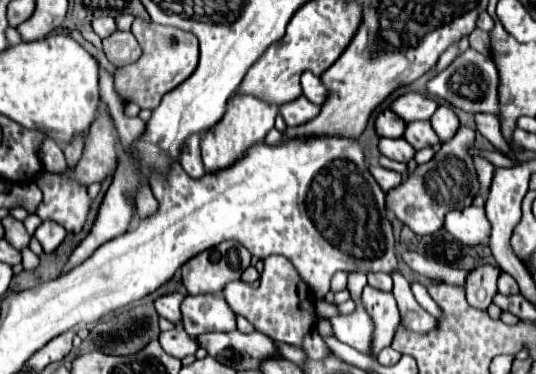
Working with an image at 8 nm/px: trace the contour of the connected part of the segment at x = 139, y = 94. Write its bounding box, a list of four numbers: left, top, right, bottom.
[113,18,199,110]

